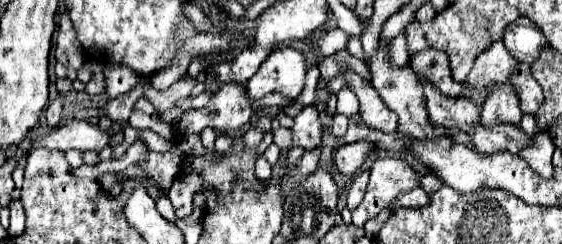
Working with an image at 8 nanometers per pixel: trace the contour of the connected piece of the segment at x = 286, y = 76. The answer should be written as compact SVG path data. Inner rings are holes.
M294 48L274 50L258 68L258 72L246 82L246 92L252 102L266 94L278 92L290 98L300 96L304 90L304 54Z

